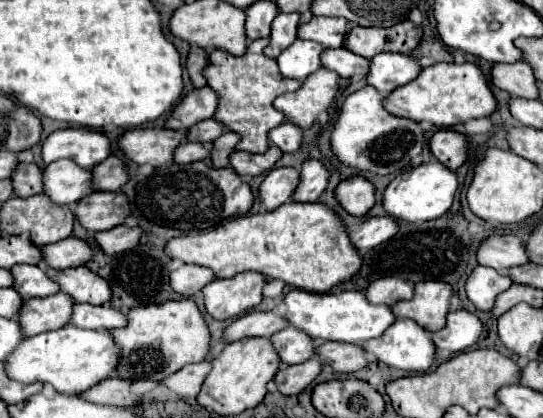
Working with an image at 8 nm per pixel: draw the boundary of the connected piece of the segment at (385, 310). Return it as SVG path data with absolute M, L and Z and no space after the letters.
M293 289L285 295L283 303L283 315L287 317L287 321L297 329L307 331L307 335L317 341L341 341L361 345L373 337L379 337L397 319L389 305L369 303L363 291L343 291L339 295L333 295Z

